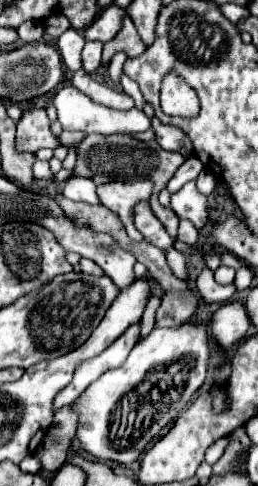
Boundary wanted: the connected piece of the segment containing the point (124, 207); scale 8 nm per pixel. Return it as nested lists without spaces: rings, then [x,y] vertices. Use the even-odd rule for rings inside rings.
[[[112,181],[112,183],[102,183],[96,187],[96,195],[100,203],[120,217],[132,241],[142,241],[140,231],[132,223],[132,207],[140,199],[148,199],[150,193],[152,193],[152,181],[138,181],[138,183]]]

